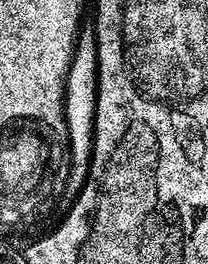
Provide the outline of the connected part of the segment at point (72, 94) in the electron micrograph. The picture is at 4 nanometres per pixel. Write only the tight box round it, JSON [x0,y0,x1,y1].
[56,16,98,215]

